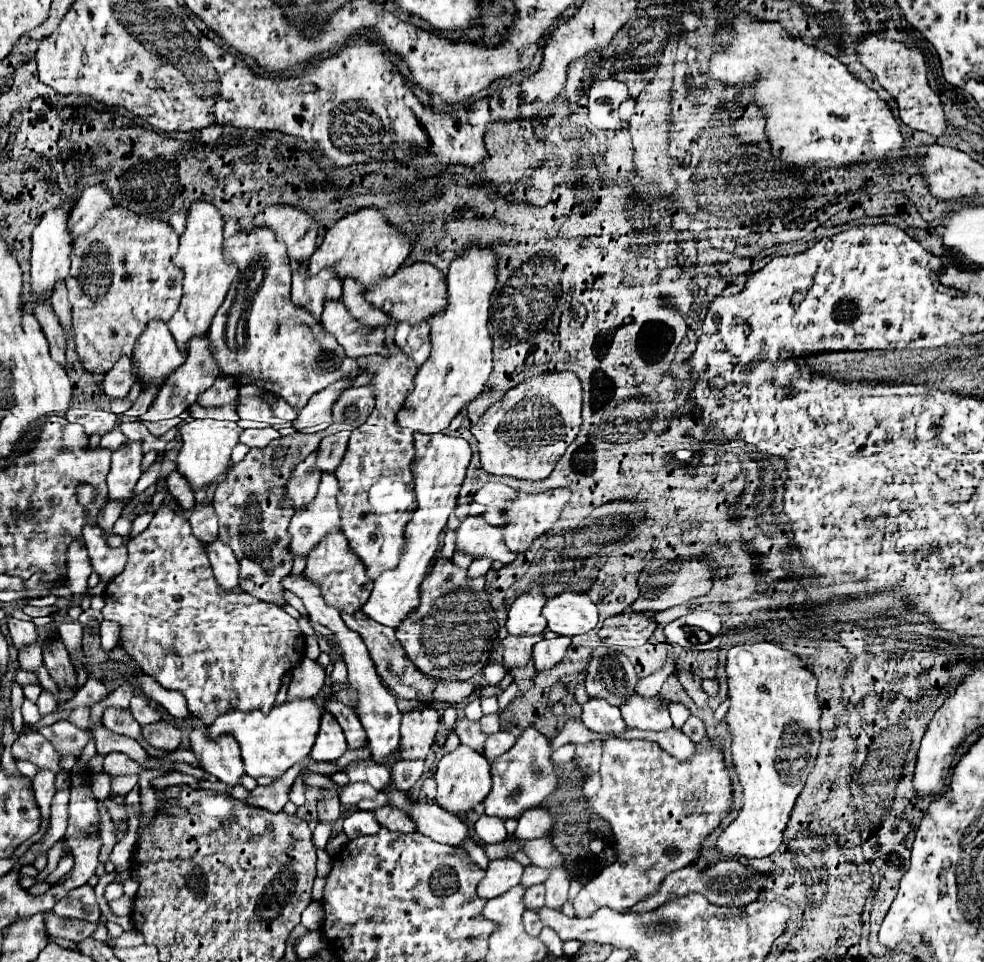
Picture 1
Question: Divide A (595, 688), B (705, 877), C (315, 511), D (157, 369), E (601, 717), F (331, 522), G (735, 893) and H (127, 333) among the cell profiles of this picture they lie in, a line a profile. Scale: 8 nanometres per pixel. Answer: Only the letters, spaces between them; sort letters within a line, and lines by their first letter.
A
B G
C F
D
E
H

